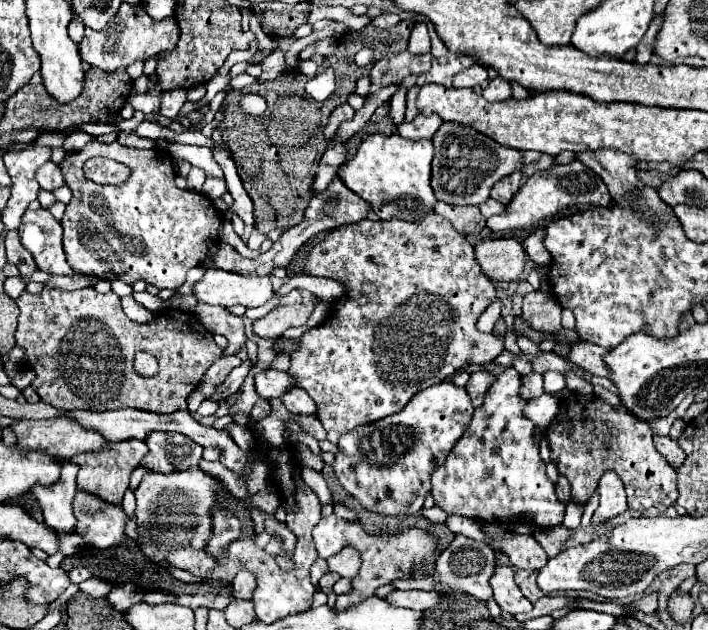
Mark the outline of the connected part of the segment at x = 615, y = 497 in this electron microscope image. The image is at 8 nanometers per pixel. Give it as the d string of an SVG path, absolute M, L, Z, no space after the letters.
M606 471L600 479L600 499L602 499L602 509L594 511L592 524L595 530L606 519L612 519L620 513L626 511L626 493L624 493L624 483L614 471Z

